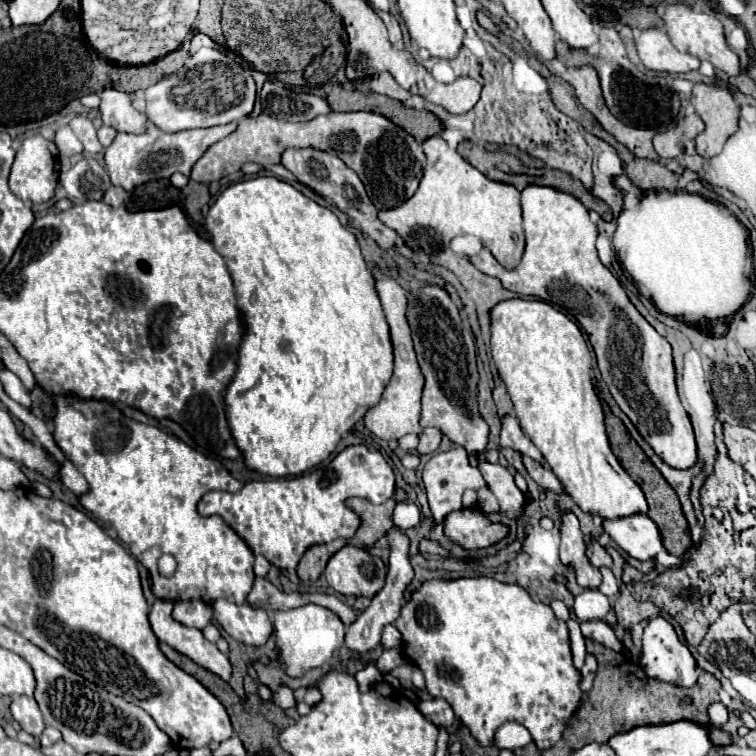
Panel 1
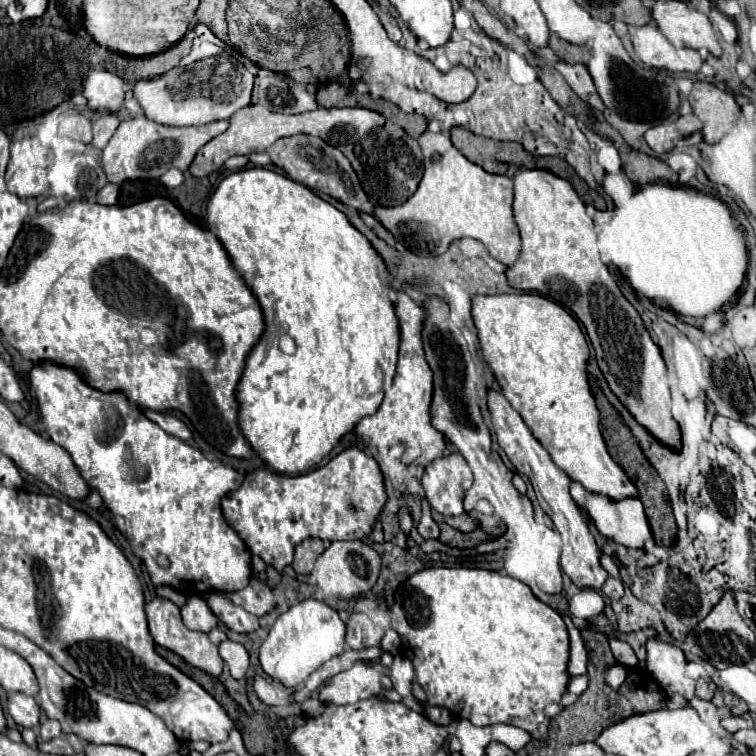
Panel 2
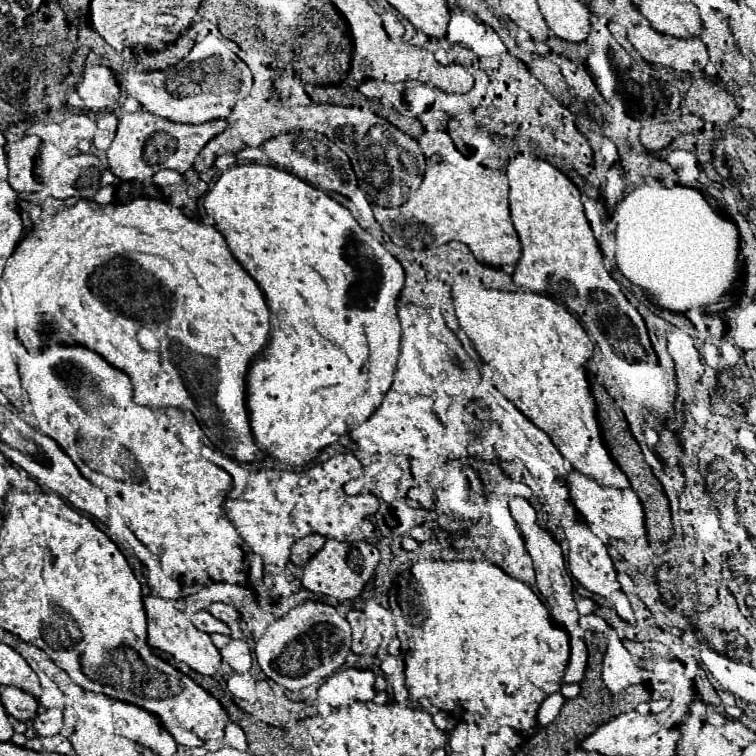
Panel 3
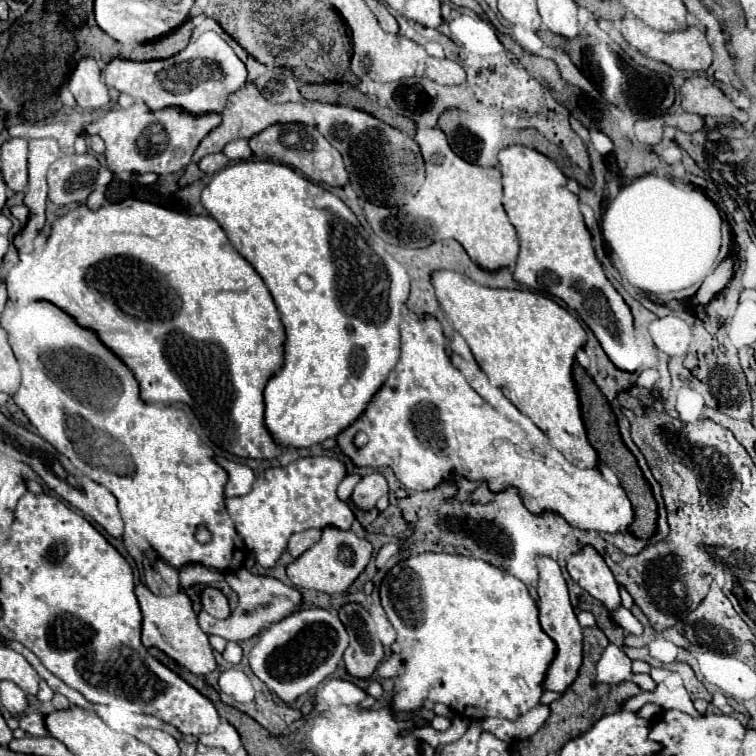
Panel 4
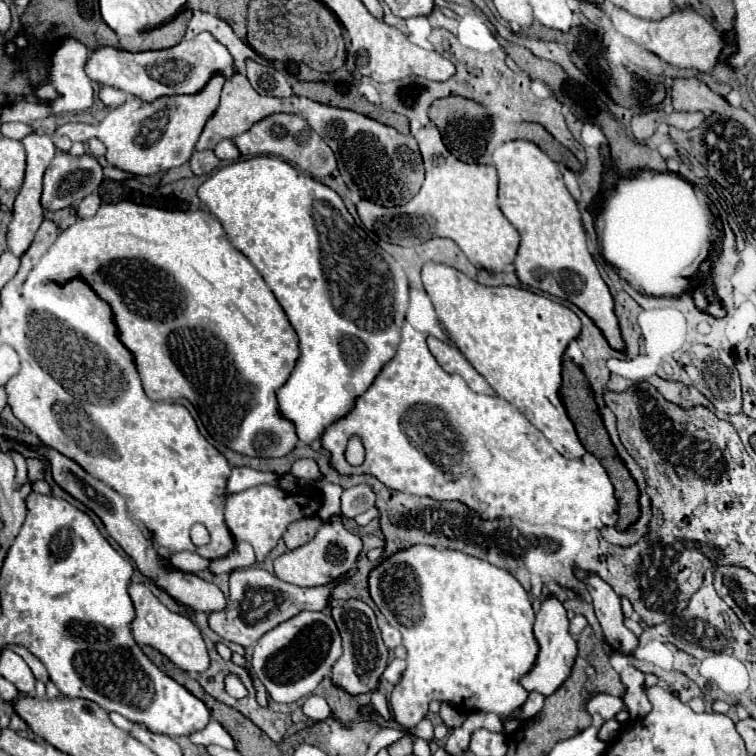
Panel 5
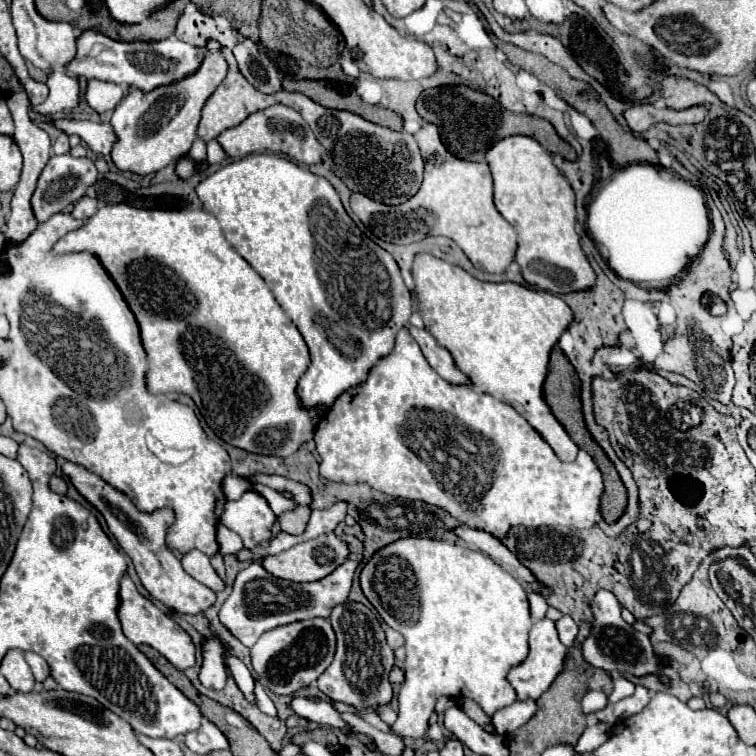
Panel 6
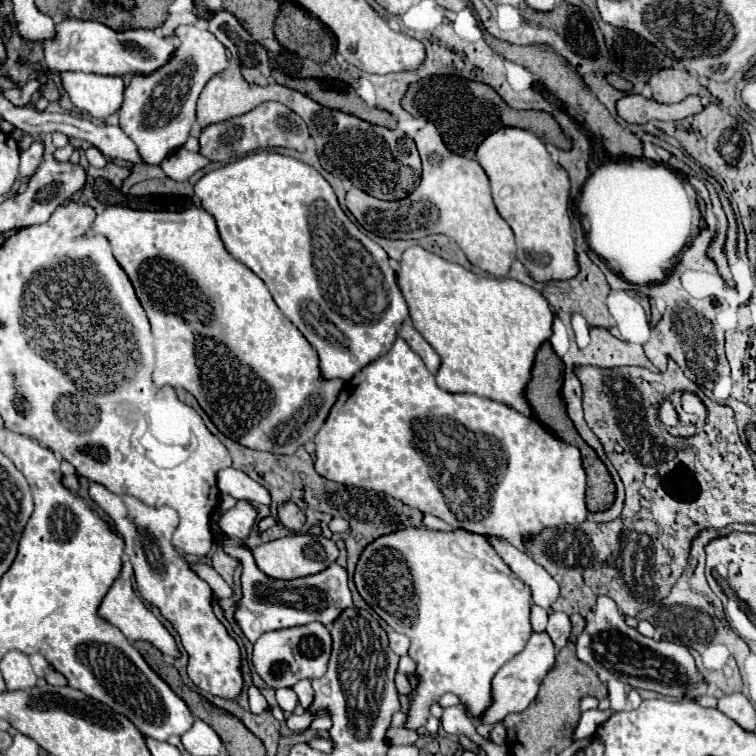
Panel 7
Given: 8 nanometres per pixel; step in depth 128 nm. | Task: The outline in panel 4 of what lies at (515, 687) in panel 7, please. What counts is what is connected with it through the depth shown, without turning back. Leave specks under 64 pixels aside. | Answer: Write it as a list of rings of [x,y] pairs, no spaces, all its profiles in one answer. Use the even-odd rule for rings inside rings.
[[[538,556],[538,596],[540,596],[540,624],[544,628],[544,632],[556,640],[558,652],[556,658],[552,660],[550,668],[548,668],[548,676],[544,680],[544,688],[546,690],[554,690],[554,692],[564,692],[578,676],[580,664],[583,659],[583,633],[574,608],[570,604],[570,596],[568,596],[568,586],[566,580],[562,576],[562,570],[558,566],[556,560],[548,558],[548,556]]]

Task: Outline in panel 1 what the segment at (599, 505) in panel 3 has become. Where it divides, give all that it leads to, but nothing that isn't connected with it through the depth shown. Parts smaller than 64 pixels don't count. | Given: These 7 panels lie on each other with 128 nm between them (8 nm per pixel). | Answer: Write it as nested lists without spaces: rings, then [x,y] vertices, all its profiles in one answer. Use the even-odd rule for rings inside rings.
[[[636,514],[620,520],[604,520],[604,530],[610,538],[636,560],[654,560],[664,550],[658,526],[646,516]]]

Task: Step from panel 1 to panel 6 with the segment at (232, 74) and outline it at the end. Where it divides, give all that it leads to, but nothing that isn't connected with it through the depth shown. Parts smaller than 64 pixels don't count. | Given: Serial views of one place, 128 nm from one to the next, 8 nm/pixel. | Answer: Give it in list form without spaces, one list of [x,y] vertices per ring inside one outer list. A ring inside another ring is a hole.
[[[82,32],[78,38],[78,54],[68,64],[68,70],[76,76],[84,76],[88,80],[104,80],[114,84],[134,86],[142,92],[152,92],[158,86],[168,86],[180,82],[194,74],[204,60],[204,52],[198,46],[186,44],[176,36],[160,42],[116,42],[108,36],[100,36],[100,32]]]

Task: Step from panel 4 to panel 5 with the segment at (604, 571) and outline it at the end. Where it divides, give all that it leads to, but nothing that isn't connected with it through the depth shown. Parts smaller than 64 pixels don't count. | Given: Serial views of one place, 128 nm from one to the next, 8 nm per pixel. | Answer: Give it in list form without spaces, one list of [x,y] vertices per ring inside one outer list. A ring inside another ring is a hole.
[[[574,568],[574,576],[586,584],[596,608],[596,618],[602,624],[610,648],[616,654],[626,654],[626,656],[632,654],[634,648],[638,646],[638,638],[624,626],[620,596],[612,590],[610,584],[606,584],[594,572],[584,572]]]

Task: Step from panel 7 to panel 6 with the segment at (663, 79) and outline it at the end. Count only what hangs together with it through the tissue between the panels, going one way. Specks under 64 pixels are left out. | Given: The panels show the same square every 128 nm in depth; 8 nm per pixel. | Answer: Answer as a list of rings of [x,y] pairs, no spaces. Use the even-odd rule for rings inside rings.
[[[666,76],[662,80],[662,98],[672,110],[686,110],[698,104],[720,104],[724,106],[706,86],[696,84],[688,78]]]

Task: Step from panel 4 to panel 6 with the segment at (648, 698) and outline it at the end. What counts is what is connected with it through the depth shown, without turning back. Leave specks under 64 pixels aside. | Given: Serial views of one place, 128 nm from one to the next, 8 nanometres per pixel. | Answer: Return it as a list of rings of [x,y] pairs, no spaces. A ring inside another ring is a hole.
[[[588,692],[588,694],[582,698],[582,710],[584,710],[586,714],[604,710],[606,704],[608,704],[608,696],[606,696],[604,692]]]

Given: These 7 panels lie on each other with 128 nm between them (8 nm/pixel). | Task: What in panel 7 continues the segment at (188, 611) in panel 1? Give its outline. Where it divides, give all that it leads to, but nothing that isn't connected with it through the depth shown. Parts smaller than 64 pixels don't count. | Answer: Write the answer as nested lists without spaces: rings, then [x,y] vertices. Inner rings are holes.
[[[228,540],[224,544],[224,550],[242,562],[242,598],[236,604],[234,622],[240,626],[240,630],[250,642],[256,642],[268,630],[302,626],[314,620],[328,626],[332,624],[332,620],[336,620],[336,616],[344,608],[352,606],[352,596],[348,588],[348,572],[344,566],[332,564],[324,572],[318,572],[316,576],[306,576],[296,580],[274,580],[266,576],[256,566],[254,556],[248,550],[240,548],[234,540]]]

